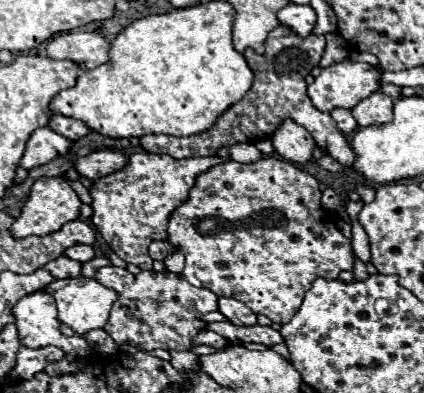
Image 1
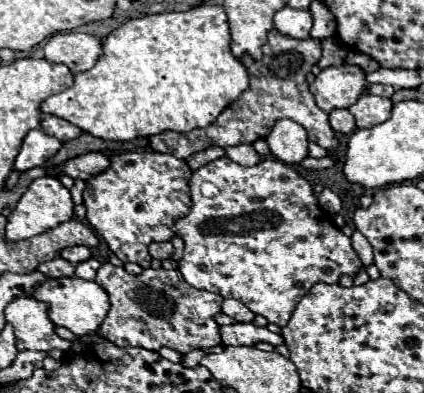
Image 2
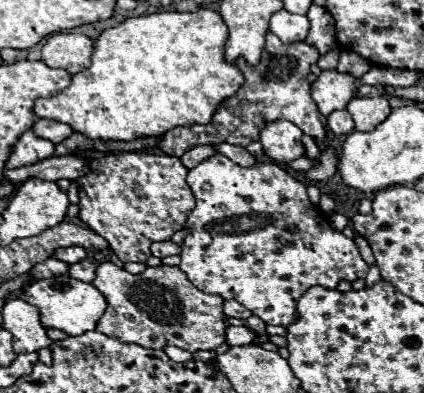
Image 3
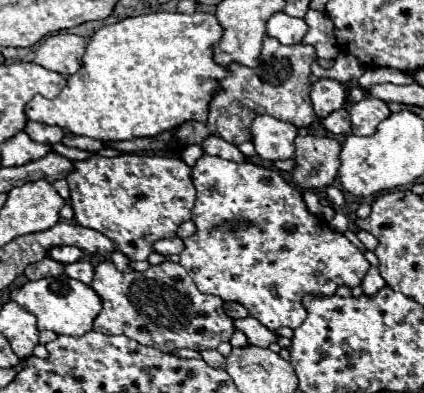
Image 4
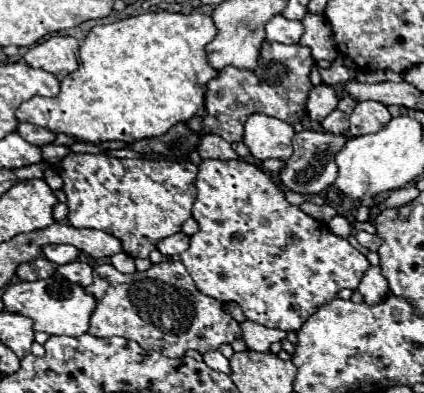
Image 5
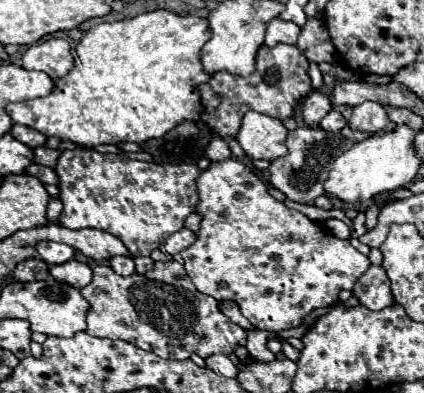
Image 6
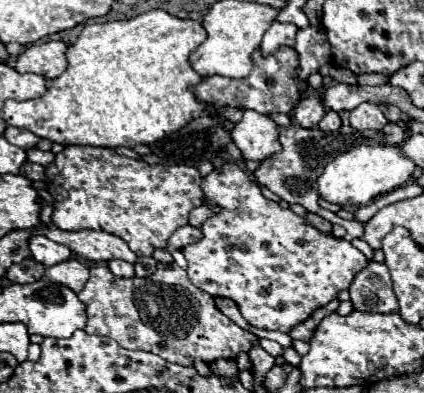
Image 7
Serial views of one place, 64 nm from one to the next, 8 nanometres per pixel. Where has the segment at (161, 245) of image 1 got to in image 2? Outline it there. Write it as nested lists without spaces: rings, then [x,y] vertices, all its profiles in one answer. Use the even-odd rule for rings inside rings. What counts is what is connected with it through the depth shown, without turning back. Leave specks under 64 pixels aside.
[[[152,242],[150,244],[150,256],[156,260],[170,258],[174,254],[174,246],[170,242]]]

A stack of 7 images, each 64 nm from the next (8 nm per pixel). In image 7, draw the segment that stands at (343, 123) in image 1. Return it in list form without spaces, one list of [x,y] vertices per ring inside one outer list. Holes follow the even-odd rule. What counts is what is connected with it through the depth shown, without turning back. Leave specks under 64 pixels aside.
[[[326,112],[324,116],[322,116],[322,120],[320,120],[320,124],[318,124],[318,128],[320,130],[324,130],[324,132],[334,132],[334,130],[338,130],[340,128],[340,116],[336,114],[336,112]]]

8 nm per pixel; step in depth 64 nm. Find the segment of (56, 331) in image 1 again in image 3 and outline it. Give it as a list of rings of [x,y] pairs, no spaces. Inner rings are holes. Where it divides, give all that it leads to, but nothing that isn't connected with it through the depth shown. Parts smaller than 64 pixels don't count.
[[[12,298],[2,308],[2,328],[12,334],[14,352],[36,352],[52,344],[46,328],[40,324],[40,314],[20,298]]]

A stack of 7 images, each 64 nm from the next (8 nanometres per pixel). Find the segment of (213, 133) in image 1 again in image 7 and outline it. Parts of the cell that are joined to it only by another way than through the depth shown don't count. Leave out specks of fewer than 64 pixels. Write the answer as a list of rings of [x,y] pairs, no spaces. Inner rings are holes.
[[[278,48],[272,56],[260,56],[260,50],[252,52],[252,72],[242,80],[224,80],[222,76],[204,78],[198,86],[192,88],[198,100],[214,104],[214,106],[236,106],[236,108],[250,108],[260,114],[282,112],[290,114],[296,102],[300,100],[300,88],[296,84],[296,52],[292,48]]]

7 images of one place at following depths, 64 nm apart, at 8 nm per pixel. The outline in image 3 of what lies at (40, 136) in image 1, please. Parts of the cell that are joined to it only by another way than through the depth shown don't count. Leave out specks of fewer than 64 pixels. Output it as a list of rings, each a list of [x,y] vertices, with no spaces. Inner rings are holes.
[[[26,130],[18,142],[12,146],[10,156],[6,160],[8,168],[20,168],[26,164],[36,164],[36,160],[44,160],[48,156],[52,156],[54,152],[54,144],[48,140],[40,140],[38,136],[34,136],[32,130]]]

